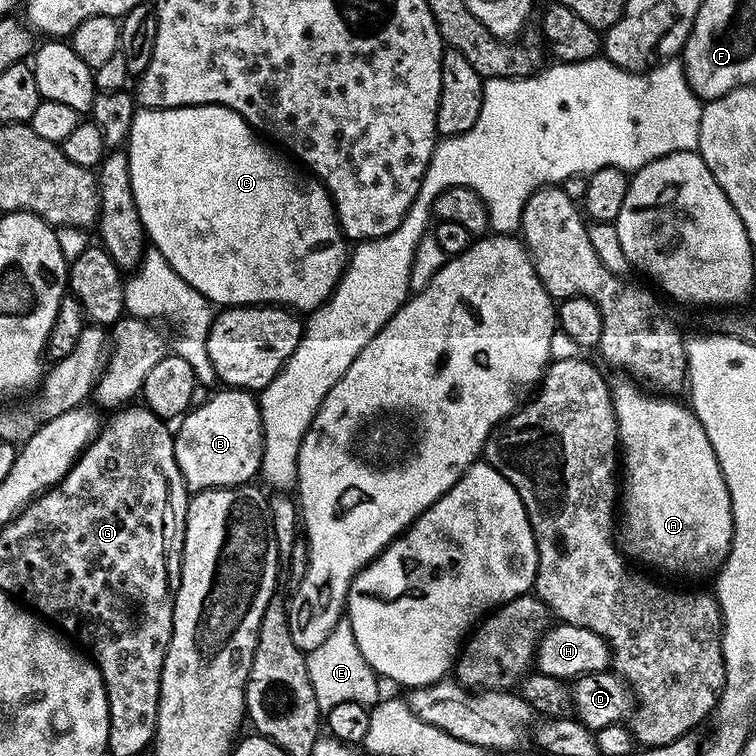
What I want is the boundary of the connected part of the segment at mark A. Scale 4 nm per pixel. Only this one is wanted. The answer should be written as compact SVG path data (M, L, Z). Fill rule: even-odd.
M635 382L615 385L612 388L612 405L616 415L618 444L622 449L622 508L624 504L624 521L618 524L618 540L622 545L625 557L633 561L641 560L652 568L661 568L664 572L693 572L696 576L708 576L719 573L724 567L724 559L732 549L732 503L724 475L720 469L718 458L714 454L714 446L710 446L710 438L706 438L706 430L702 422L698 422L696 413L687 403L679 404L679 399L669 398L664 394L653 394Z

